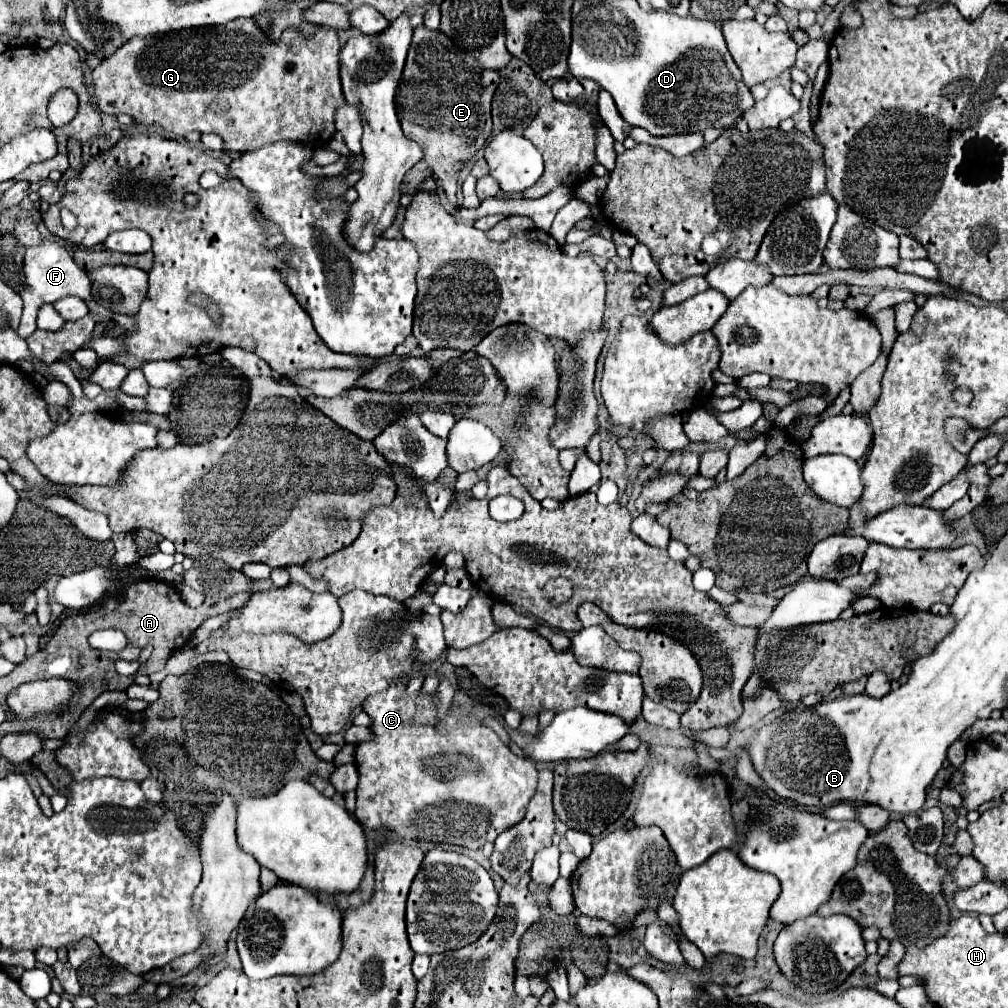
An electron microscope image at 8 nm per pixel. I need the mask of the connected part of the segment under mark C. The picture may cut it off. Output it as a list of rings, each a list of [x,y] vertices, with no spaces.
[[[395,679],[387,691],[369,695],[361,707],[371,719],[371,739],[359,743],[355,751],[359,771],[355,817],[361,825],[369,829],[391,829],[405,841],[419,839],[479,849],[483,843],[495,841],[507,827],[523,821],[527,803],[537,789],[535,763],[511,753],[493,729],[473,717],[471,709],[451,705],[449,711],[439,717],[437,693],[409,693],[401,679]]]

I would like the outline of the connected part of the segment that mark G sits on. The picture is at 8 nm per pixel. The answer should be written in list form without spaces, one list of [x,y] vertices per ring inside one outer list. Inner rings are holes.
[[[235,19],[227,25],[219,25],[219,27],[197,27],[197,29],[183,29],[183,31],[171,31],[171,33],[163,33],[163,35],[147,35],[147,37],[135,37],[131,41],[125,43],[125,47],[119,47],[109,59],[101,61],[99,67],[93,69],[93,95],[97,97],[97,105],[103,113],[109,115],[119,115],[119,113],[127,113],[135,119],[135,123],[139,125],[159,125],[167,131],[173,131],[177,137],[183,137],[189,131],[199,131],[199,133],[215,133],[223,139],[223,149],[225,151],[249,151],[249,149],[257,149],[263,147],[267,143],[279,141],[279,139],[297,139],[313,149],[319,147],[327,147],[327,143],[331,141],[333,133],[335,133],[335,119],[333,113],[339,105],[343,105],[345,97],[341,93],[341,79],[339,79],[339,53],[341,53],[341,43],[337,37],[337,31],[331,27],[319,27],[313,35],[303,33],[297,27],[289,27],[287,31],[283,31],[279,41],[269,41],[267,35],[263,35],[263,31],[259,29],[259,25],[253,19]]]

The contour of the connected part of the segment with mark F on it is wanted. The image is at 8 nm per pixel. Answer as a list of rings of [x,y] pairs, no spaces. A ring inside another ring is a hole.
[[[45,239],[43,243],[29,247],[25,251],[25,259],[23,259],[23,289],[21,289],[21,299],[25,303],[25,319],[21,319],[19,325],[19,337],[29,337],[35,329],[37,329],[37,311],[41,309],[41,305],[45,303],[55,303],[57,299],[63,299],[67,295],[75,295],[81,299],[91,299],[91,279],[89,275],[75,265],[75,261],[71,259],[71,255],[67,253],[63,243],[57,241],[49,241]]]

